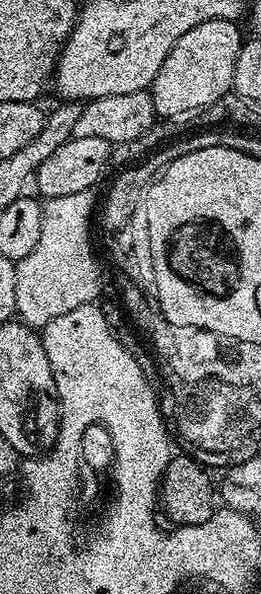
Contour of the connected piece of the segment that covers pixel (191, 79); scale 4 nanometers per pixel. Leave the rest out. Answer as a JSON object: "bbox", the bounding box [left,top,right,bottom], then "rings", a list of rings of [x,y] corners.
{"bbox":[151,19,243,120],"rings":[[[232,19],[203,21],[203,25],[195,25],[195,29],[175,41],[175,49],[167,53],[167,61],[163,61],[159,73],[155,73],[151,88],[153,104],[162,120],[190,109],[203,109],[233,91],[235,61],[243,42],[237,26]]]}

